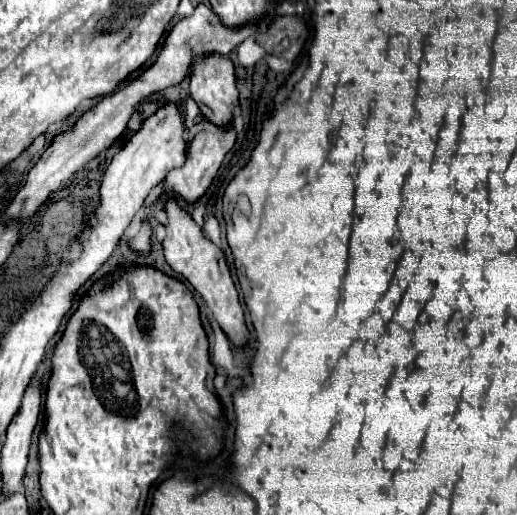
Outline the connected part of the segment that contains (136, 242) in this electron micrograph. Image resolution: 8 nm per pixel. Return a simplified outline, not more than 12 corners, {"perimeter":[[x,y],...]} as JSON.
{"perimeter":[[150,225],[130,239],[130,247],[138,253],[150,251]]}

